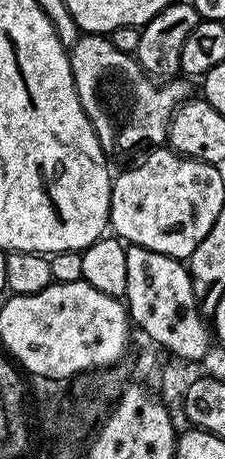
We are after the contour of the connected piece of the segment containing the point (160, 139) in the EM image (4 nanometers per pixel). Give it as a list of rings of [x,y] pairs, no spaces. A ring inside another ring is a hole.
[[[103,34],[80,35],[69,55],[77,98],[104,152],[112,157],[131,156],[134,152],[142,153],[167,144],[171,115],[189,96],[182,79],[160,82],[149,76],[134,56],[117,50]]]

